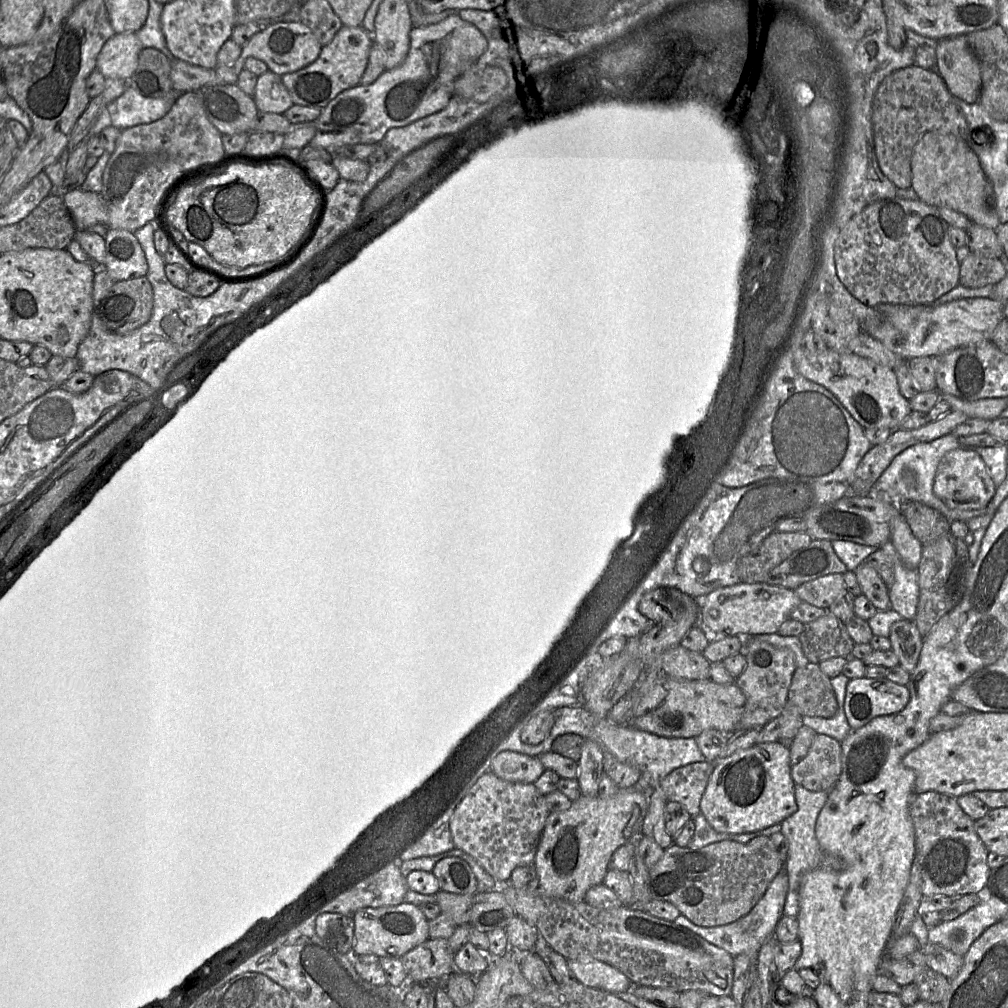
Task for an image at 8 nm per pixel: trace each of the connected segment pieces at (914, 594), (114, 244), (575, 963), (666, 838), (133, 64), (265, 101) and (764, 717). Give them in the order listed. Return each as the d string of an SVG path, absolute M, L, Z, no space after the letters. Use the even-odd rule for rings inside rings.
M891 540L880 548L887 553L894 566L895 580L889 589L891 609L904 619L914 621L920 594L917 570L909 569L904 565Z
M108 229L104 239L106 249L104 267L114 282L147 274L145 254L132 232Z
M567 960L567 964L577 981L585 986L610 993L627 992L633 986L624 973L599 960Z
M660 787L651 790L648 812L641 829L644 836L652 838L664 850L674 844L673 837L665 827L664 811L667 802L665 792Z
M116 33L106 41L96 59L96 69L107 78L128 80L138 65L141 43L136 33Z
M267 71L257 77L253 100L259 112L283 115L293 104L281 76Z
M745 638L742 653L747 661L742 674L736 678L737 685L744 692L747 703L736 732L752 728L762 728L784 711L793 674L797 668L795 655L788 648L773 646L770 643Z

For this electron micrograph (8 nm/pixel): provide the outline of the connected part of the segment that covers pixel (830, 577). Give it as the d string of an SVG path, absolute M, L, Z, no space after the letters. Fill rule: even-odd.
M843 573L828 574L808 581L795 589L801 601L828 609L846 591Z

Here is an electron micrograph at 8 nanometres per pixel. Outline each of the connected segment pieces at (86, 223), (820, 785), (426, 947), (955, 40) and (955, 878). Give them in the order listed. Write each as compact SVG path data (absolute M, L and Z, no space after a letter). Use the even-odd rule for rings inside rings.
M79 188L66 192L62 199L77 231L87 230L94 224L104 224L108 227L107 205L101 193Z
M817 733L807 756L791 768L792 779L809 791L829 792L841 772L841 743Z
M429 938L399 959L407 979L414 983L448 978L454 970L453 953L442 938Z
M965 35L939 40L935 47L935 70L953 97L967 103L978 102L981 67Z
M937 792L915 794L909 812L915 830L915 857L921 867L924 898L937 894L953 899L966 894L984 894L990 871L989 851L976 833L975 821L963 812L957 799Z

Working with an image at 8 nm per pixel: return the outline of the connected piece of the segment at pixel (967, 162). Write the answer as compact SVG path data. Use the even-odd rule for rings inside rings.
M928 131L914 146L911 159L912 185L918 200L929 206L946 207L964 214L972 223L997 230L1001 225L996 211L992 183L983 172L976 153L966 139L950 133Z

